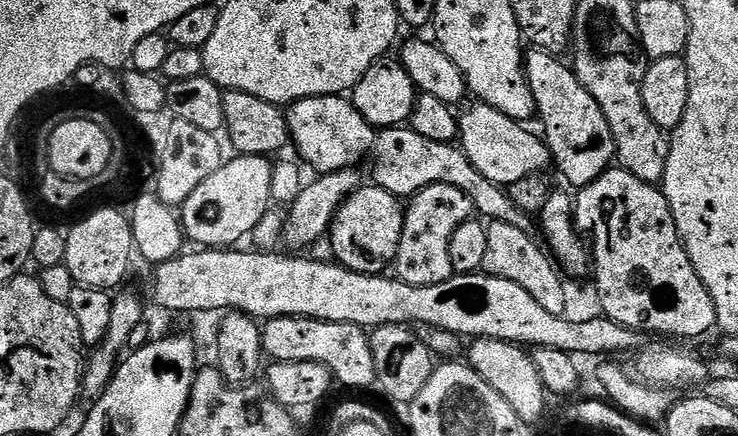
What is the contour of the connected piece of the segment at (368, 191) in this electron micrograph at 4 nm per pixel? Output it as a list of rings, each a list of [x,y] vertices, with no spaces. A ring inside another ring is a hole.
[[[361,186],[337,209],[330,227],[332,252],[337,261],[352,272],[380,274],[396,259],[402,236],[405,205],[384,188]]]

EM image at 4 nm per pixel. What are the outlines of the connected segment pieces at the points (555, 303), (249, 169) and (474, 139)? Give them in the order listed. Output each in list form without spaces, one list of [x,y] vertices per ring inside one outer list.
[[[506,222],[489,223],[487,229],[488,245],[484,255],[483,271],[490,276],[518,282],[518,286],[522,286],[522,290],[526,290],[526,294],[530,294],[534,302],[539,302],[545,310],[550,310],[550,314],[565,315],[564,307],[568,304],[568,292],[564,289],[565,277],[557,270],[549,253],[539,243],[536,245],[528,232],[518,230],[516,226],[510,226]]]
[[[239,154],[231,157],[233,160],[225,159],[210,178],[206,178],[196,190],[191,192],[179,205],[178,219],[185,237],[192,240],[193,245],[209,248],[228,248],[236,246],[240,239],[251,237],[252,231],[258,226],[258,222],[264,217],[269,207],[268,200],[273,199],[272,181],[274,179],[274,168],[268,165],[269,161],[263,156],[242,156]]]
[[[479,102],[470,104],[463,109],[463,111],[465,110],[464,113],[459,113],[456,122],[458,147],[464,151],[466,158],[470,158],[470,166],[474,166],[474,170],[478,170],[478,174],[482,174],[482,178],[501,186],[507,186],[518,182],[523,176],[535,176],[543,173],[545,171],[544,167],[549,167],[552,164],[552,153],[549,152],[547,144],[537,133],[535,136],[528,129],[528,126],[506,114],[502,114],[502,110],[494,110],[494,106],[489,104]]]

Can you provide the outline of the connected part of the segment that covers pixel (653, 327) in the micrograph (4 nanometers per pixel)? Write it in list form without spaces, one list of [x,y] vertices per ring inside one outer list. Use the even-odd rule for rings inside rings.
[[[609,167],[575,193],[574,219],[577,232],[590,245],[590,276],[596,279],[596,296],[603,315],[641,334],[657,332],[660,338],[704,336],[717,327],[716,307],[680,243],[668,200],[657,185],[634,178],[625,168]]]

